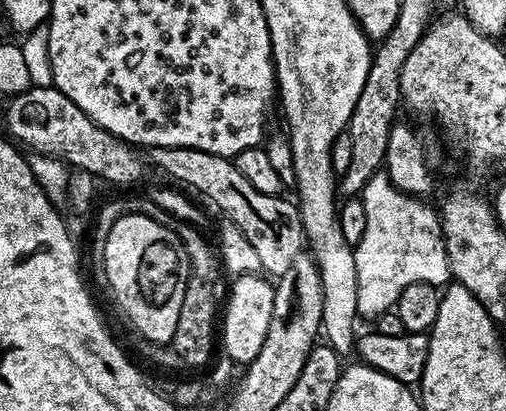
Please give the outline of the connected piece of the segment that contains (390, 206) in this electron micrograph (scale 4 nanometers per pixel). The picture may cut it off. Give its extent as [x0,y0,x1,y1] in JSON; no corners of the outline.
[355,170,451,319]

